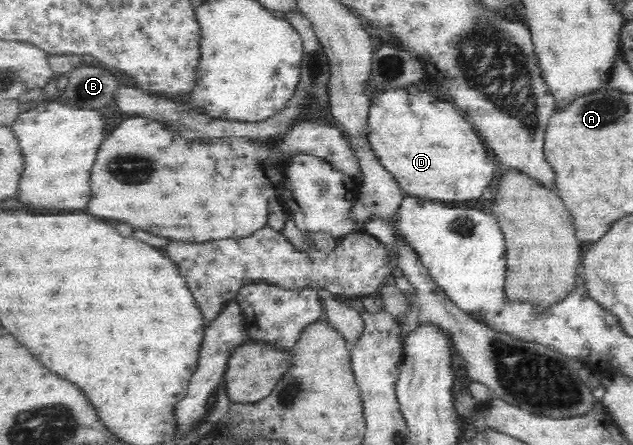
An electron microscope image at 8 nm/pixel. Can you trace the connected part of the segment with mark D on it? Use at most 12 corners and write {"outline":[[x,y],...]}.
{"outline":[[373,95],[369,148],[407,195],[482,200],[496,168],[454,104]]}

